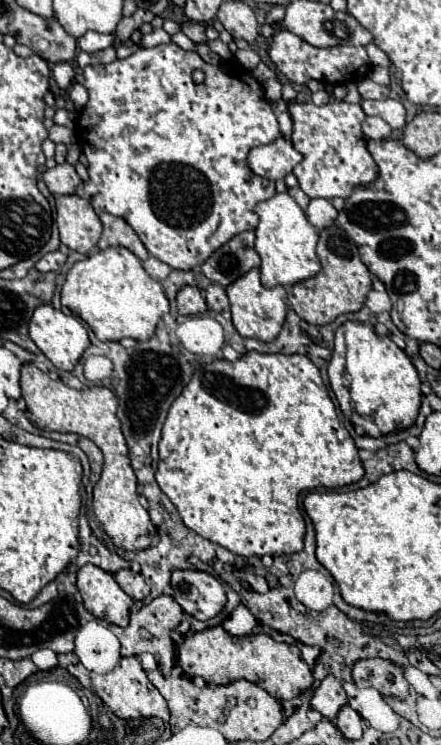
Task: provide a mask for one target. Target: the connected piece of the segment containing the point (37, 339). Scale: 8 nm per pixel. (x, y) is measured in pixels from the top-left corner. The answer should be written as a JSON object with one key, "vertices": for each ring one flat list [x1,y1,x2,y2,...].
{"vertices":[[42,303,34,309,34,315,30,319,30,339,38,345,38,349,56,365,56,369,72,371,78,359,82,357,84,349,90,345,86,327,72,315,64,315,62,311,54,309,48,303]]}

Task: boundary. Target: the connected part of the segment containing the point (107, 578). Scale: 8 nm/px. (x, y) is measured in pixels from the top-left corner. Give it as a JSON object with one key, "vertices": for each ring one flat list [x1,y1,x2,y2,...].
{"vertices":[[84,565,78,569,78,591,86,609,108,623,126,627,130,621,130,597,114,581,114,575,96,567]]}

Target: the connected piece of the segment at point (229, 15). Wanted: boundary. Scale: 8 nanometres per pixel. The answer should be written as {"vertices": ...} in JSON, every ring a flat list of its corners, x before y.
{"vertices":[[226,1,218,9,218,21,236,39,242,37,252,43,258,37,258,21,254,11,242,1]]}

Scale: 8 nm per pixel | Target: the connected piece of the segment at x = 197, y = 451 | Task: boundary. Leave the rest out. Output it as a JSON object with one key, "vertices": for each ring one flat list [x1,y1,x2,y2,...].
{"vertices":[[250,351,238,361,212,361,194,373,162,427,156,471,162,493,176,505,188,529,242,557,302,551,306,521,300,517,300,493,320,487,338,489,362,477,364,467,354,439,338,421,320,371,306,355]]}

